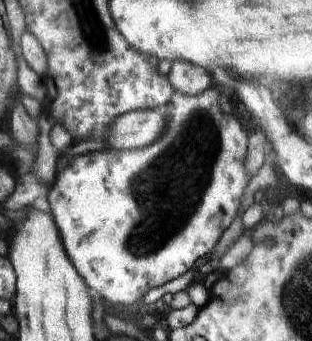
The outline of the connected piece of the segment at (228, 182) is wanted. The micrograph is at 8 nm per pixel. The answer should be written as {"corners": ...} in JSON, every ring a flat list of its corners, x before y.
{"corners":[[208,90,208,94,202,96,186,96,175,92,172,94,172,101,166,106,166,114,168,114,168,130,162,138,158,138,154,144,150,144,146,150,111,150,102,149,100,151,90,151,82,156,74,156,68,162,68,168,64,168,58,176,55,176,55,183,51,186,47,200,50,204,50,212,52,218,56,218,56,226,60,226,60,238,64,238,64,246,68,246,68,258,72,258,72,262,76,262,76,270,80,270,80,274,84,274,84,282,88,282,88,286,96,292,102,294,104,300,108,300,112,304,136,304,138,300,144,298,144,294,150,288,157,288,166,284,168,280,174,280,182,274,186,274,190,270,190,266,206,256,220,240,220,236,224,234,224,230,232,224,234,214,238,214,238,206,244,194,244,186,246,182,254,176,248,170,248,150,246,150,246,134,240,128,238,120,234,116,226,116,222,114,218,104,218,94,214,90]]}

